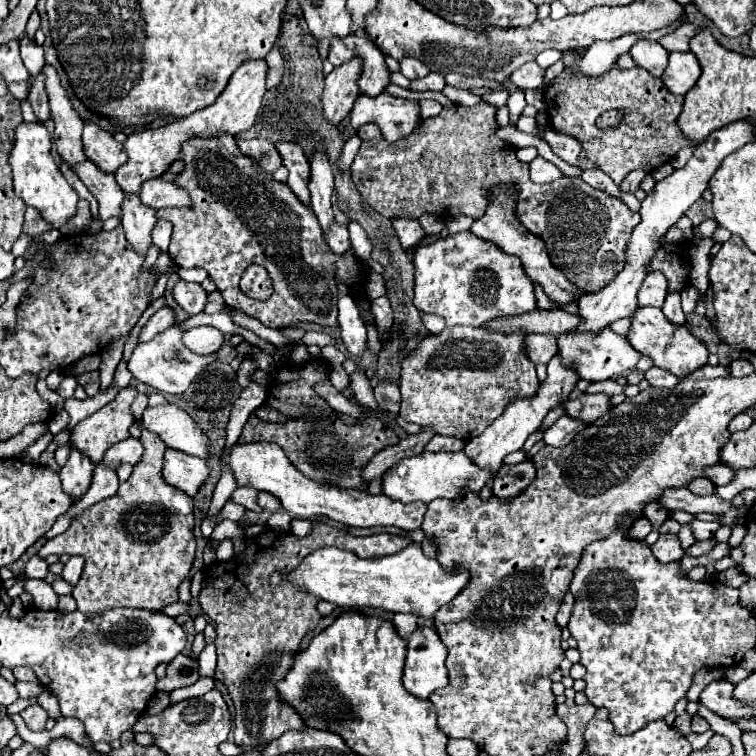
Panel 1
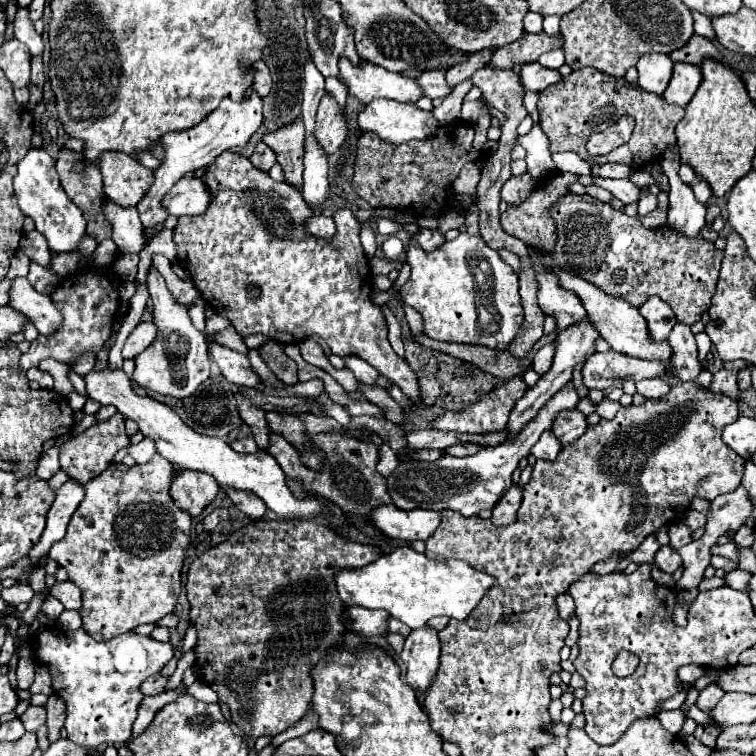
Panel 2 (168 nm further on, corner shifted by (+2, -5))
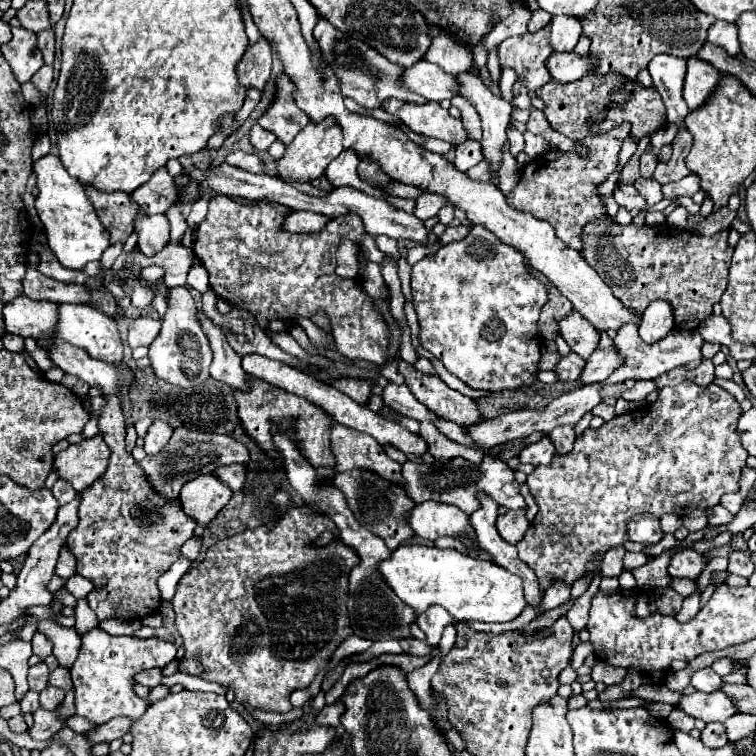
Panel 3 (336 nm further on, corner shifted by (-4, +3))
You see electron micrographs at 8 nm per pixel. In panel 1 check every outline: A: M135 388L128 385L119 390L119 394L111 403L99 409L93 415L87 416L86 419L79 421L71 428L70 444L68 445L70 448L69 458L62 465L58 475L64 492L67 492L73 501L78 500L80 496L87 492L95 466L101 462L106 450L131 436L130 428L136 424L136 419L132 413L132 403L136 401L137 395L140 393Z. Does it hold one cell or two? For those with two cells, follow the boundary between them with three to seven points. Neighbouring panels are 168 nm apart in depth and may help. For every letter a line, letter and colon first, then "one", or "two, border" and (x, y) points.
A: two, border (69, 444), (84, 452), (96, 463)

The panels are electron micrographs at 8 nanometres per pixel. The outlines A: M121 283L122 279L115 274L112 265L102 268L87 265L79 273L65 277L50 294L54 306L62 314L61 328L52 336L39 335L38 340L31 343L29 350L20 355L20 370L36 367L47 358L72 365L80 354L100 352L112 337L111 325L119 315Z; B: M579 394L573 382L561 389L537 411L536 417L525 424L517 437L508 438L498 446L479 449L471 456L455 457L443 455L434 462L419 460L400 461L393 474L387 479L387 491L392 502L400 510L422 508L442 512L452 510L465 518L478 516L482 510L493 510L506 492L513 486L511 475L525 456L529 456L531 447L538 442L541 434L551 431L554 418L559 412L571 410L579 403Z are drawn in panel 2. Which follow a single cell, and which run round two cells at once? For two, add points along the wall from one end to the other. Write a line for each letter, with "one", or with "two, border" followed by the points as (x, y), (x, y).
A: one
B: one

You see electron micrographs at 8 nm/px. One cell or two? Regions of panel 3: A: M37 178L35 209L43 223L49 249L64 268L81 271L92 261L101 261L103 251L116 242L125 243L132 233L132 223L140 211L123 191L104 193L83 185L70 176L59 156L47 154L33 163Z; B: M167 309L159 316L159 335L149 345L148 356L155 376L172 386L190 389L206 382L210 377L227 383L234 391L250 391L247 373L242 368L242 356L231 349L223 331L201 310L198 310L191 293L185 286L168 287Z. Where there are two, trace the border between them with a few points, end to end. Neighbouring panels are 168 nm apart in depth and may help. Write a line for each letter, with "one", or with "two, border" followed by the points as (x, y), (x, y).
A: two, border (84, 185), (83, 191), (94, 208), (98, 221), (108, 234), (110, 243)
B: two, border (198, 310), (197, 318), (201, 323), (212, 351), (209, 367), (210, 376)

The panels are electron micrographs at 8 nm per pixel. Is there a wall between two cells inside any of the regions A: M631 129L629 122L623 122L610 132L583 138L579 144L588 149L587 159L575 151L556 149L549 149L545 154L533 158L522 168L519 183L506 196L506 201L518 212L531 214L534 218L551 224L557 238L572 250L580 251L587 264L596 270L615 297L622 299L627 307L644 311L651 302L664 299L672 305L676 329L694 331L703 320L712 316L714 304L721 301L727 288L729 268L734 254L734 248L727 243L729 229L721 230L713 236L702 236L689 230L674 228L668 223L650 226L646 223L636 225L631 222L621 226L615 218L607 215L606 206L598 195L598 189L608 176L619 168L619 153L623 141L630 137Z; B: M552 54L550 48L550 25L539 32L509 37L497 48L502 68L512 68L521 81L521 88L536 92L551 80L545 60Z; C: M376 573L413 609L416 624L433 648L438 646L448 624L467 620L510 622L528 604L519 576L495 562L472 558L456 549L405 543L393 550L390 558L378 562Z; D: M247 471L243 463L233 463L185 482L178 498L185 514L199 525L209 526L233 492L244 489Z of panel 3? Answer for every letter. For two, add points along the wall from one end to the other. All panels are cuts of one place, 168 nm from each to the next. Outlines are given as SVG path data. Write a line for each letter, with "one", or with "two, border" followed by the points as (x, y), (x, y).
A: two, border (606, 216), (598, 216), (594, 220), (587, 221), (582, 226), (579, 237), (581, 251)
B: one
C: two, border (416, 615), (431, 605), (439, 604), (454, 621)
D: two, border (213, 473), (223, 482), (233, 491)

